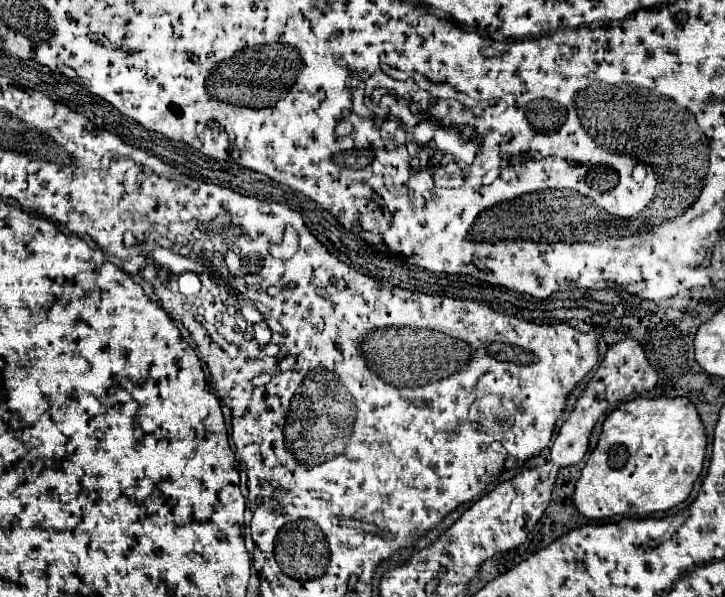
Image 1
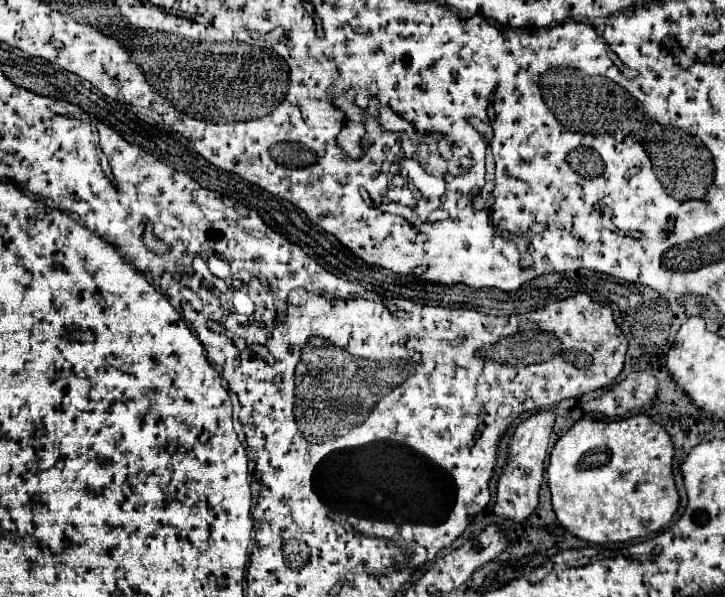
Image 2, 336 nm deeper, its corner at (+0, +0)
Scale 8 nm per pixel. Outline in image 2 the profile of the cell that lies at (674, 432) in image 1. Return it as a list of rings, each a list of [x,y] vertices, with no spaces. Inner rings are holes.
[[[646,415],[618,421],[596,421],[590,417],[576,421],[554,445],[548,465],[552,507],[560,525],[574,537],[598,545],[606,541],[630,541],[664,529],[672,521],[680,503],[672,477],[672,455],[674,447],[670,435]]]

